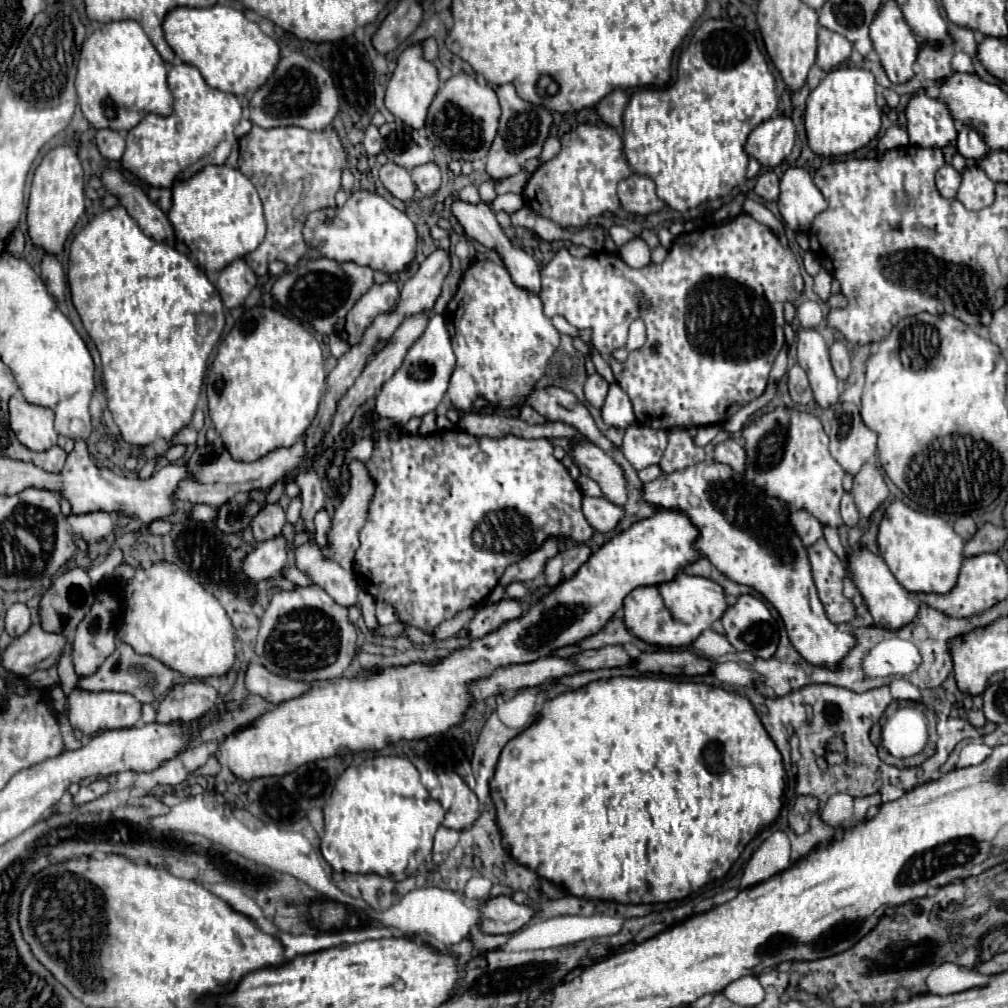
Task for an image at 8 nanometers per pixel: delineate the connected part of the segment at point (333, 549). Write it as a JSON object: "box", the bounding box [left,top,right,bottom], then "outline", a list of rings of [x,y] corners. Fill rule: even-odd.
{"box":[324,460,376,570],"outline":[[[354,460],[350,464],[350,490],[346,494],[346,498],[338,504],[334,518],[332,518],[332,530],[330,530],[330,546],[324,548],[324,554],[332,560],[346,560],[348,562],[348,570],[352,570],[352,560],[354,560],[354,552],[358,548],[358,532],[362,530],[364,522],[366,522],[366,514],[368,514],[368,506],[370,500],[374,496],[376,490],[376,482],[372,480],[372,476],[368,474],[368,468],[364,462]]]}

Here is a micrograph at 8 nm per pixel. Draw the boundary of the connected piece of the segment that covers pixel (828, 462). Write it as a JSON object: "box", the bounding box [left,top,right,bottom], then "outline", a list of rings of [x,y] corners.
{"box":[742,406,844,528],"outline":[[[778,406],[748,424],[742,430],[742,442],[746,452],[746,484],[762,488],[766,496],[784,500],[796,510],[810,512],[826,526],[838,528],[844,524],[838,510],[844,494],[844,470],[830,454],[828,436],[814,414]]]}

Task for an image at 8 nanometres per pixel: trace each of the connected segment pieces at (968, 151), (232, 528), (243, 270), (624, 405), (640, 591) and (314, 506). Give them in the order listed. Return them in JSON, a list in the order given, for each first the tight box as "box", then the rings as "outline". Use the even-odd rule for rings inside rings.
[{"box":[956,126,988,160],"outline":[[[962,126],[962,130],[958,132],[958,144],[956,144],[956,148],[958,148],[958,152],[964,158],[972,158],[972,160],[980,160],[988,152],[988,146],[978,136],[978,132],[968,128],[968,126]]]},{"box":[214,490,266,534],"outline":[[[266,490],[238,492],[228,504],[216,508],[214,524],[224,534],[238,534],[250,526],[252,518],[266,506]]]},{"box":[216,258,258,308],"outline":[[[238,258],[220,272],[216,288],[226,308],[238,308],[244,304],[246,296],[256,284],[258,284],[258,278],[252,272],[252,268],[248,268],[248,264],[242,258]]]},{"box":[602,384,636,428],"outline":[[[618,384],[610,386],[610,392],[602,406],[602,420],[608,426],[616,426],[616,428],[628,428],[628,426],[636,424],[632,402]]]},{"box":[624,572,728,648],"outline":[[[678,572],[674,580],[658,584],[658,588],[640,586],[624,598],[626,628],[650,645],[670,648],[686,646],[692,640],[696,640],[704,628],[710,628],[714,620],[720,620],[728,608],[724,600],[724,590],[708,578],[688,576],[684,572]],[[664,604],[668,604],[668,610],[664,608]],[[668,612],[672,612],[672,620],[668,618]]]},{"box":[292,468,324,534],"outline":[[[304,468],[296,472],[292,478],[298,488],[300,488],[300,498],[302,498],[302,518],[304,518],[304,528],[314,534],[314,514],[324,508],[324,478],[312,470]]]}]

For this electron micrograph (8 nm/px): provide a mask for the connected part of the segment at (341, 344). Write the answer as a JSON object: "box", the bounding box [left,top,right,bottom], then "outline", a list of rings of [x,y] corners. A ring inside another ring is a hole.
{"box":[330,334,350,358],"outline":[[[332,334],[330,336],[330,352],[332,352],[332,356],[336,356],[336,358],[340,358],[344,352],[348,352],[350,350],[350,344],[346,342],[346,340],[342,340],[340,336],[336,336],[336,334]]]}

